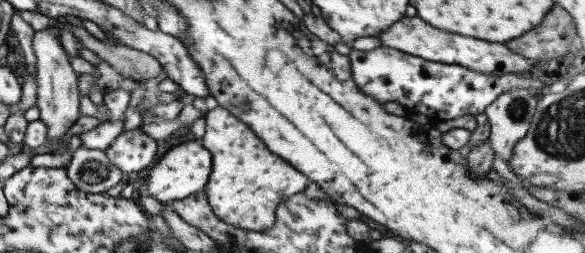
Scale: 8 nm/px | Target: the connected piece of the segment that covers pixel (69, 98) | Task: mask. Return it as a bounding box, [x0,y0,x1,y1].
[31,27,79,142]

